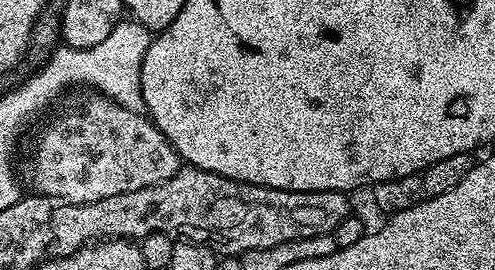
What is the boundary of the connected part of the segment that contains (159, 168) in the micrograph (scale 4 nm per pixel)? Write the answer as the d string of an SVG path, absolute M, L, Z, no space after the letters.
M81 91L73 105L61 109L45 125L37 150L33 153L33 185L38 194L63 201L66 205L86 205L99 199L111 199L111 195L127 195L127 191L139 191L139 187L151 187L160 181L171 179L183 162L171 144L148 116L131 111L111 98L96 91Z

